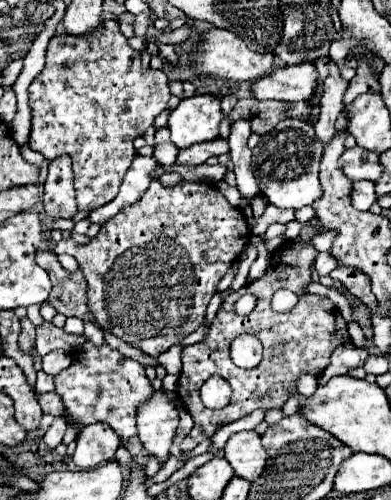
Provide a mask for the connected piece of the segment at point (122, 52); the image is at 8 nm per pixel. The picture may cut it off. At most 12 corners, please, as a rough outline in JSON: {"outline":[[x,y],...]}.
{"outline":[[116,20],[54,35],[30,149],[106,205],[170,99]]}

